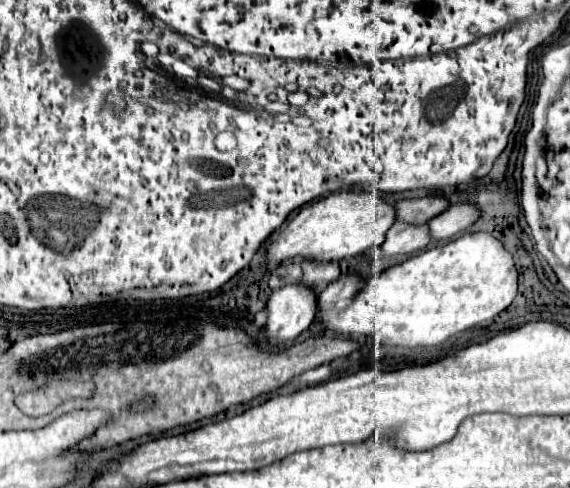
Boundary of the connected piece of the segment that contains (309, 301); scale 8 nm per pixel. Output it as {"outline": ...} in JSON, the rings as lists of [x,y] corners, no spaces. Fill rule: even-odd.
{"outline":[[[286,285],[286,289],[274,291],[268,301],[268,321],[266,321],[266,335],[270,339],[270,345],[294,341],[302,331],[310,327],[314,315],[316,315],[316,293],[310,293],[310,289],[302,289],[302,285]]]}

